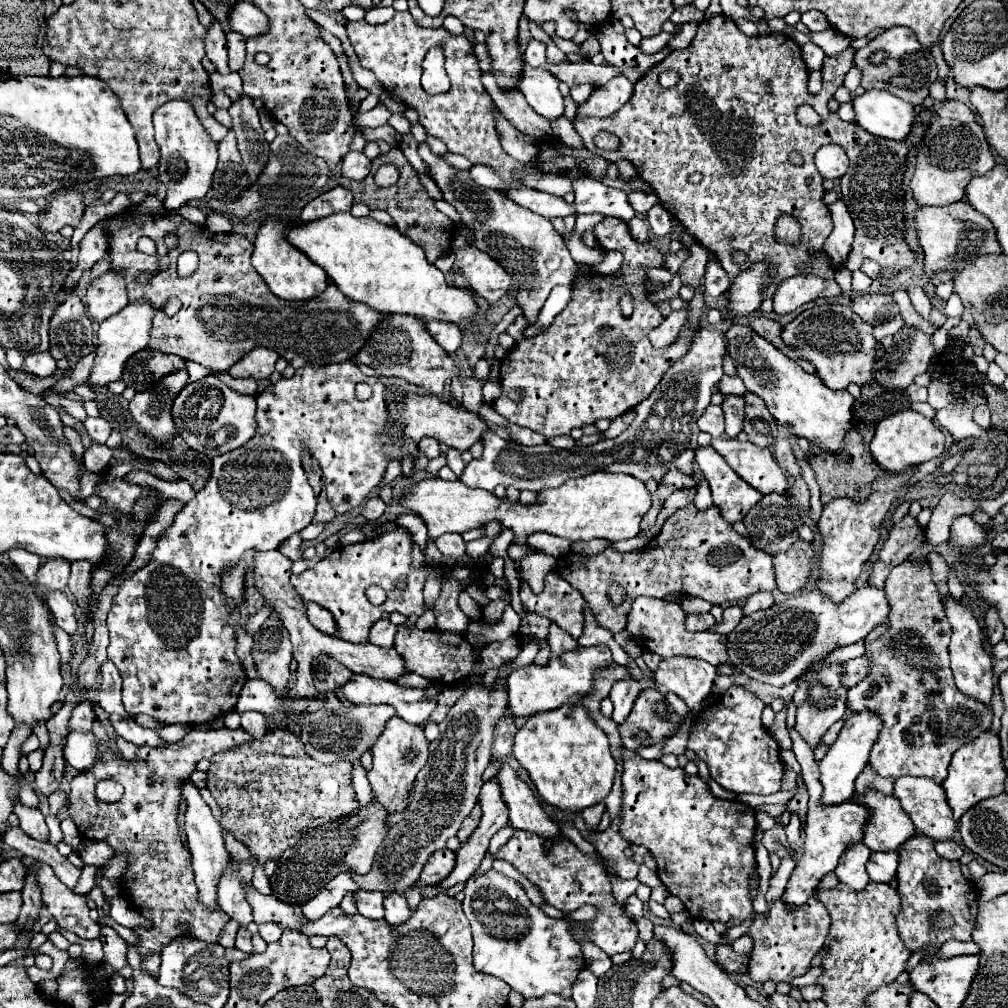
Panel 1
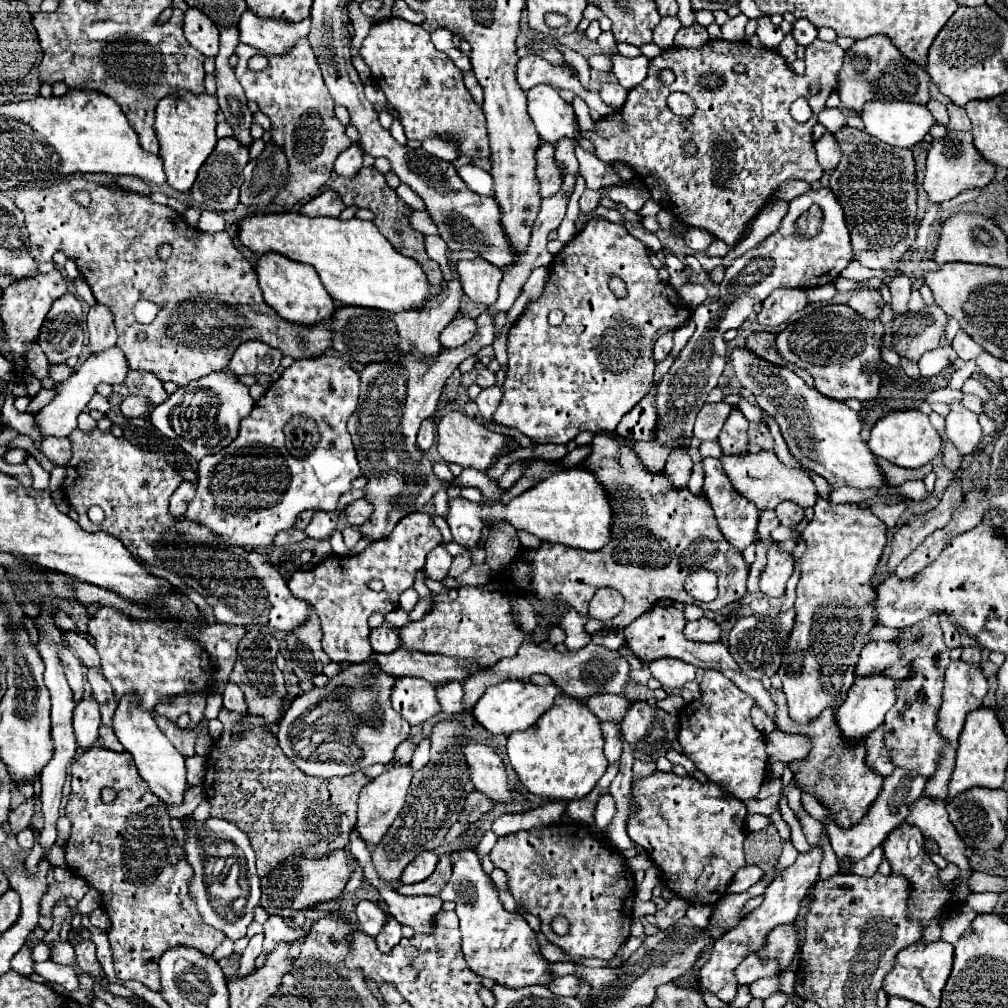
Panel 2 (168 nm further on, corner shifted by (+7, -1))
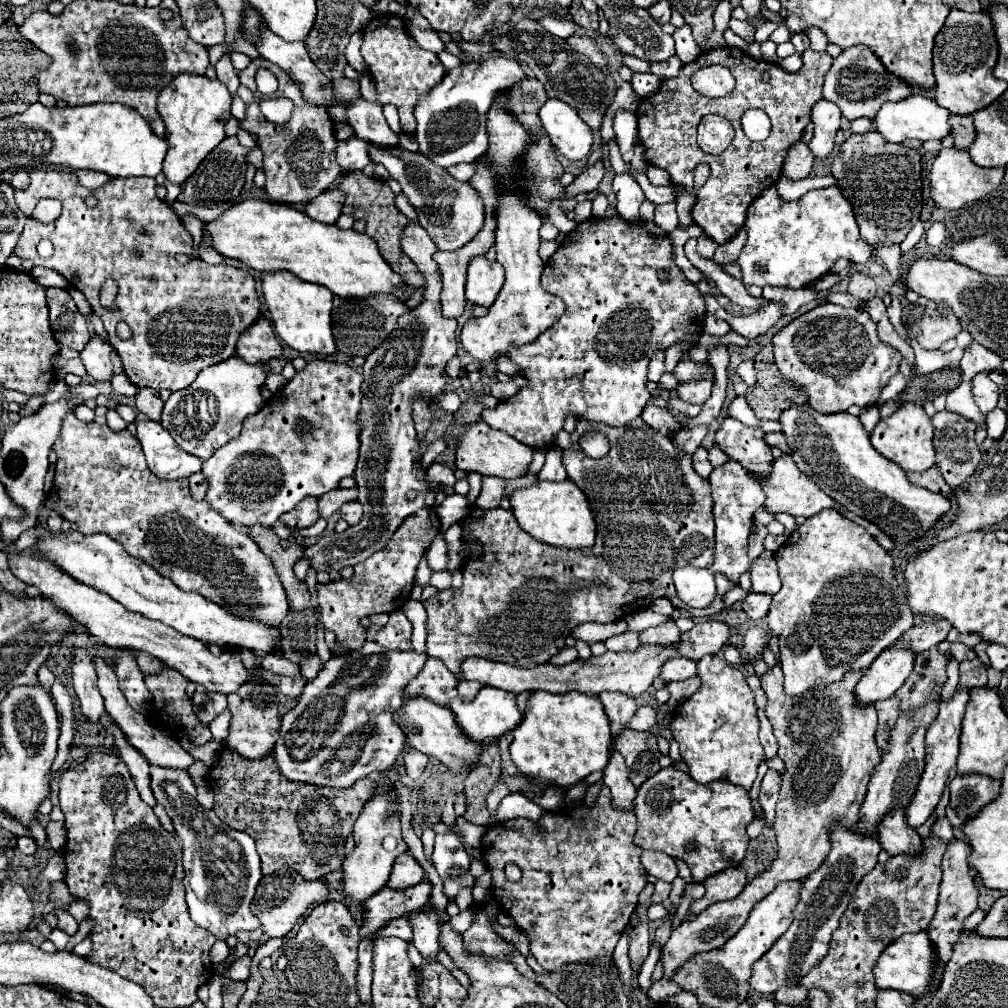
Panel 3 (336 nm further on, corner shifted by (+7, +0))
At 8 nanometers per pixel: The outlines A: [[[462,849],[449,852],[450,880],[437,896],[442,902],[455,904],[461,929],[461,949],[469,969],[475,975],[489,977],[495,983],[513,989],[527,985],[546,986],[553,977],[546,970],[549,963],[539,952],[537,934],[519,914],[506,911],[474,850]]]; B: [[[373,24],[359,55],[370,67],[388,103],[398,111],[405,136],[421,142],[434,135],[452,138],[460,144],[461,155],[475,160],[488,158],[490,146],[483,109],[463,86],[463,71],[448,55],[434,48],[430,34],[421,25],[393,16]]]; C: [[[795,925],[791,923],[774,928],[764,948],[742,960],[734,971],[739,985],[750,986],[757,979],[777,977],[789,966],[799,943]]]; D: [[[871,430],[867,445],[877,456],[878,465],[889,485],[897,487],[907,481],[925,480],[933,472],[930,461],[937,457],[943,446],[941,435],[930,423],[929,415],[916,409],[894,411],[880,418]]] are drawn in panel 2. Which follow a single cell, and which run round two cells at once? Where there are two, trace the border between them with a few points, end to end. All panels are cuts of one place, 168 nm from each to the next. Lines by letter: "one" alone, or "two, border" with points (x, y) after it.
A: one
B: one
C: two, border (756, 954), (761, 957), (772, 957), (778, 962), (781, 969)
D: two, border (877, 458), (880, 457), (907, 468), (917, 468), (926, 463), (929, 464)

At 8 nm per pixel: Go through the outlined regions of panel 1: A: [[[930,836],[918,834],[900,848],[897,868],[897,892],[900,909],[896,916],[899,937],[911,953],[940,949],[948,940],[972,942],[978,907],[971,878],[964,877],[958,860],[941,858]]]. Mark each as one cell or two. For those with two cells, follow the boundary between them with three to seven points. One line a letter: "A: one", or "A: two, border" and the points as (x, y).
A: one

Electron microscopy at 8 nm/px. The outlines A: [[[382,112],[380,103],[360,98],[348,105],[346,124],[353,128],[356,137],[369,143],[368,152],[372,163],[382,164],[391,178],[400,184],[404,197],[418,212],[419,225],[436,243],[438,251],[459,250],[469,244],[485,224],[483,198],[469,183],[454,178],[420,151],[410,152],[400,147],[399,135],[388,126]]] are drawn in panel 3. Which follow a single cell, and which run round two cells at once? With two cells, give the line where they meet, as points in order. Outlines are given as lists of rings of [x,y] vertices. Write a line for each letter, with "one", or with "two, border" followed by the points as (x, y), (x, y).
A: two, border (369, 143), (372, 142), (377, 146), (397, 145)

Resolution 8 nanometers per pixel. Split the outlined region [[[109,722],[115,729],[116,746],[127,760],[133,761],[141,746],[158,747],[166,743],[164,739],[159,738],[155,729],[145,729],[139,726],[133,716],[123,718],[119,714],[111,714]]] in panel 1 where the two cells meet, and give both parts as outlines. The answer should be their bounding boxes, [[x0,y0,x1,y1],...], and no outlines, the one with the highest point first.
[[109,714,166,747],[116,735,139,761]]

